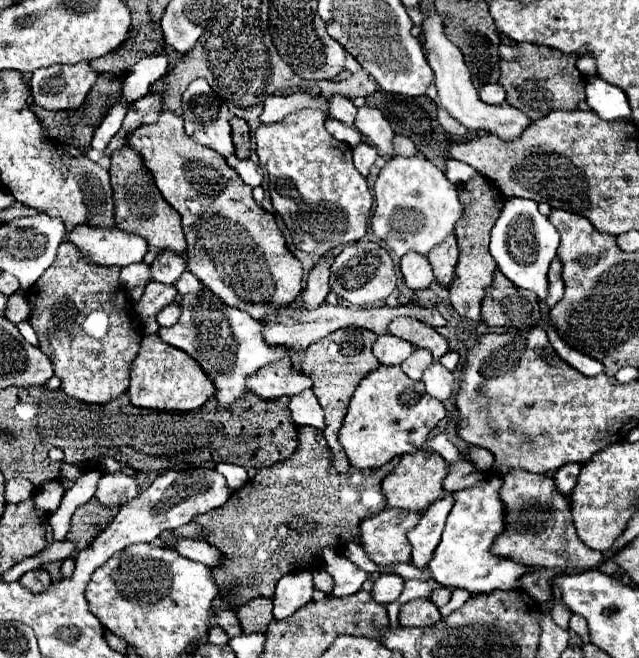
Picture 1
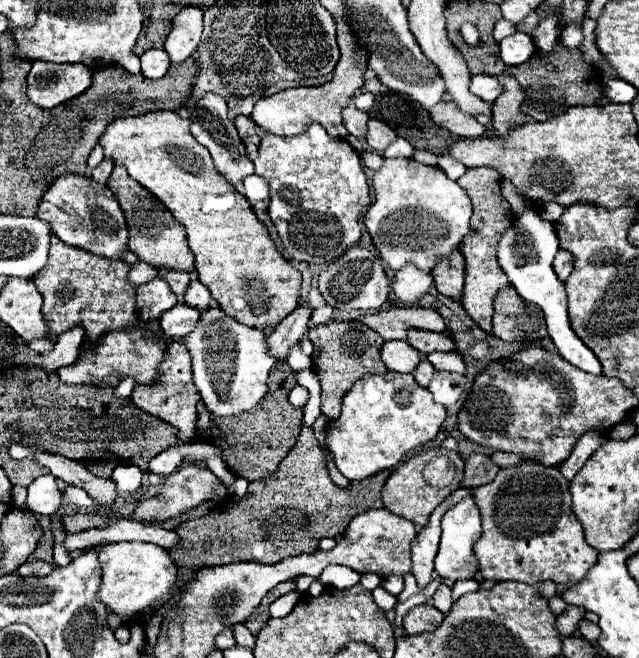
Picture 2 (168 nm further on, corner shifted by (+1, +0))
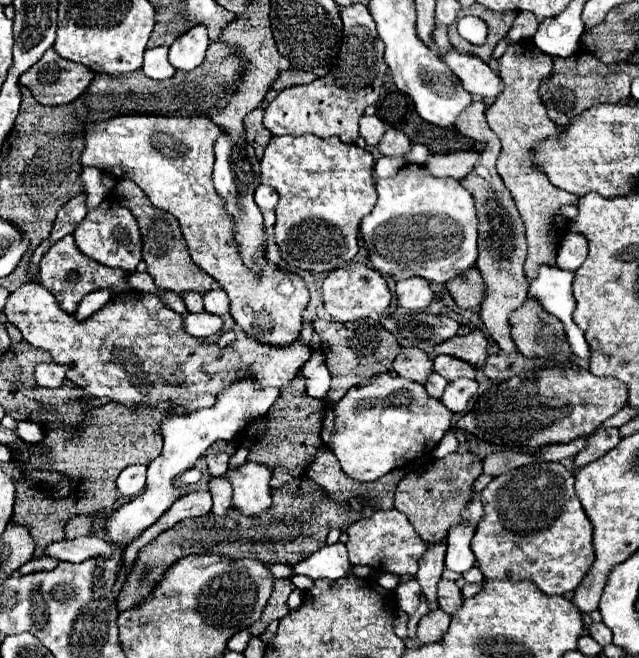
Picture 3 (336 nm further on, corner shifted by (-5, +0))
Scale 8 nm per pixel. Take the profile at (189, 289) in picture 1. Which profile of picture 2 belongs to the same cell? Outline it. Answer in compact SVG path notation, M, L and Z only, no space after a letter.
M194 278L194 280L190 282L184 300L186 300L188 306L192 306L192 308L196 308L196 310L206 310L206 308L210 308L210 306L216 304L214 298L212 298L212 294L208 292L208 288L206 288L204 284L200 284L198 278Z

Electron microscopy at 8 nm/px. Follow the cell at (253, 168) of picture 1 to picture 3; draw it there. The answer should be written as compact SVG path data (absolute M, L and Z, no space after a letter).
M260 184L256 188L254 198L256 198L256 204L258 204L260 210L264 210L264 208L276 208L276 204L278 204L278 192L274 192L274 188L270 188L266 184Z

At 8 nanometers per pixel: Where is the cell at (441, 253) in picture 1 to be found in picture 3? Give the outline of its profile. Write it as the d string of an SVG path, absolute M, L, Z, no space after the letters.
M476 268L464 270L454 280L448 280L446 288L460 308L468 308L474 312L480 310L480 302L484 296L484 282Z

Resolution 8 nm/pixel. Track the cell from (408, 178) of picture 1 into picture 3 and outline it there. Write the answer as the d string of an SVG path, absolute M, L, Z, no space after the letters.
M406 164L396 176L378 180L376 192L378 202L360 224L360 234L372 252L372 268L390 274L396 282L422 276L428 282L446 284L476 264L476 206L458 180L432 176L420 164Z

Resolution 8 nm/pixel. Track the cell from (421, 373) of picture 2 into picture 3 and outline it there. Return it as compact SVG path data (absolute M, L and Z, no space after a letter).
M432 372L432 374L430 374L430 378L428 378L428 382L426 382L426 390L428 390L428 394L430 394L430 396L434 396L434 398L438 398L438 400L440 400L440 396L442 396L442 392L444 392L446 384L448 384L448 380L446 380L446 378L442 378L440 374Z

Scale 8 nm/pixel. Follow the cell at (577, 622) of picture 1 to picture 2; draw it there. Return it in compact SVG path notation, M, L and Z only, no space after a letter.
M586 618L578 624L578 630L580 630L582 636L584 636L586 640L590 640L590 642L594 642L594 640L600 638L600 626L594 624L594 622L588 622Z

